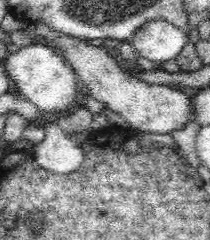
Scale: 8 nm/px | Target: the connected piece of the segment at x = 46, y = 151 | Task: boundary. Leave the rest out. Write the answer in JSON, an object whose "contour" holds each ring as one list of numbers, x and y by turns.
{"contour":[[51,118,43,120,41,126,45,138,41,143,35,144,32,150,39,167,56,175,77,171,83,164,82,149,58,125,53,124]]}

